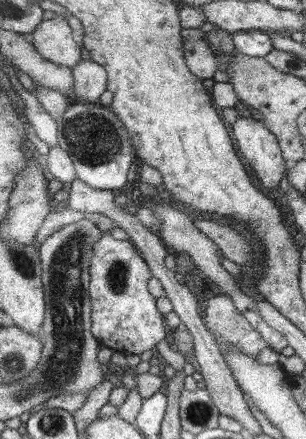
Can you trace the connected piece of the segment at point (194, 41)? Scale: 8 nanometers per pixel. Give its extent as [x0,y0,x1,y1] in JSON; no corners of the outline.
[184,29,218,79]

